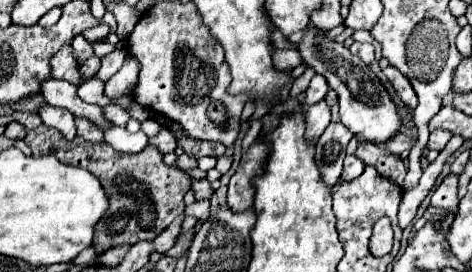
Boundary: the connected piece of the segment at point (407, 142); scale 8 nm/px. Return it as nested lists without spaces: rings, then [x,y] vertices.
[[[404,133],[396,135],[392,141],[386,143],[386,147],[388,147],[392,153],[402,153],[402,151],[406,151],[406,149],[412,149],[412,145],[414,145],[414,139],[412,139],[412,137],[406,137]]]

